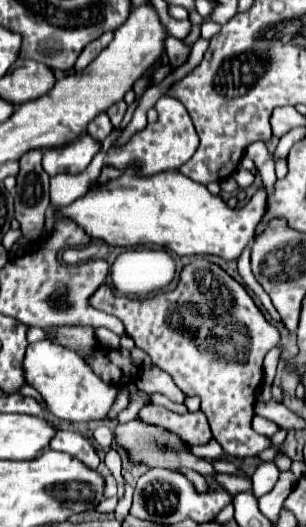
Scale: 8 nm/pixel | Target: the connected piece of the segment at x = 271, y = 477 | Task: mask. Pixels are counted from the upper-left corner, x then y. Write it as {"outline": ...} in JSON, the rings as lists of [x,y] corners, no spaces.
{"outline":[[[263,462],[263,464],[255,470],[255,474],[251,476],[255,498],[261,498],[263,494],[271,492],[273,486],[275,486],[275,482],[277,482],[277,478],[279,478],[277,466],[275,466],[273,462]]]}

